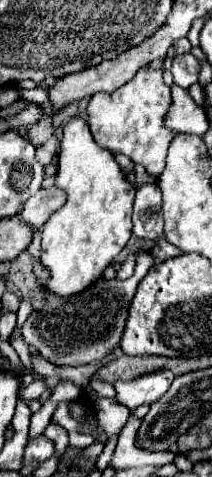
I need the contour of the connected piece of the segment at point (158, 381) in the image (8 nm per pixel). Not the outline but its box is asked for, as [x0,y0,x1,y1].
[114,370,174,410]

